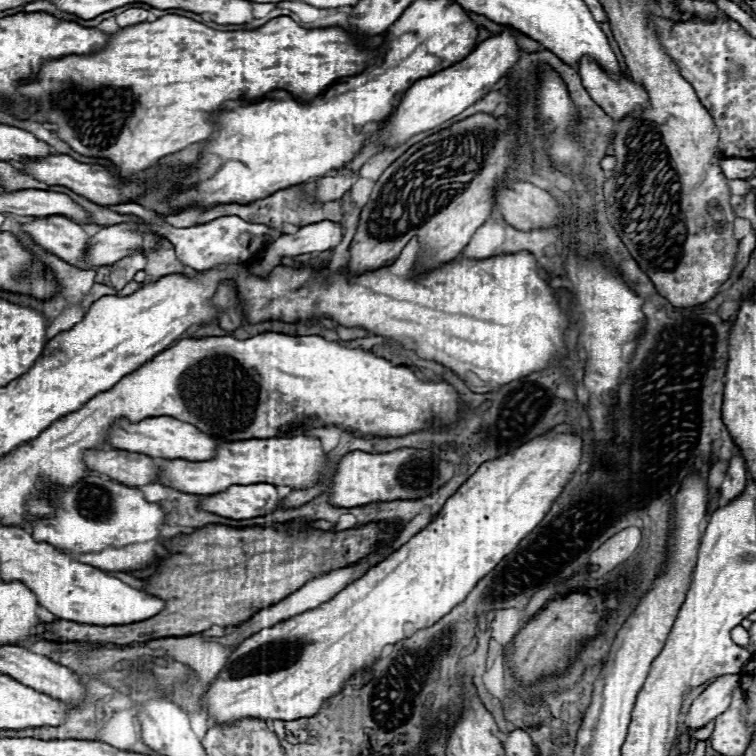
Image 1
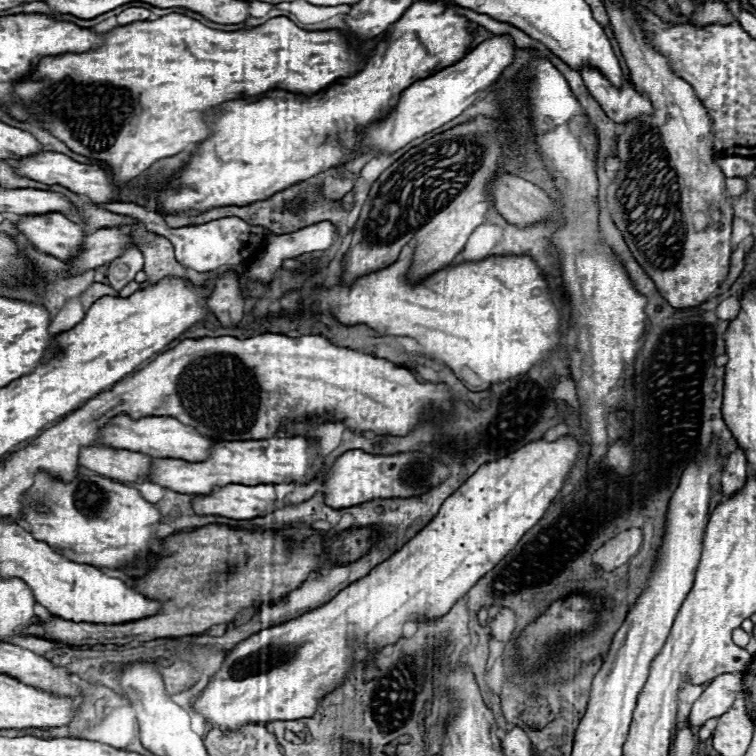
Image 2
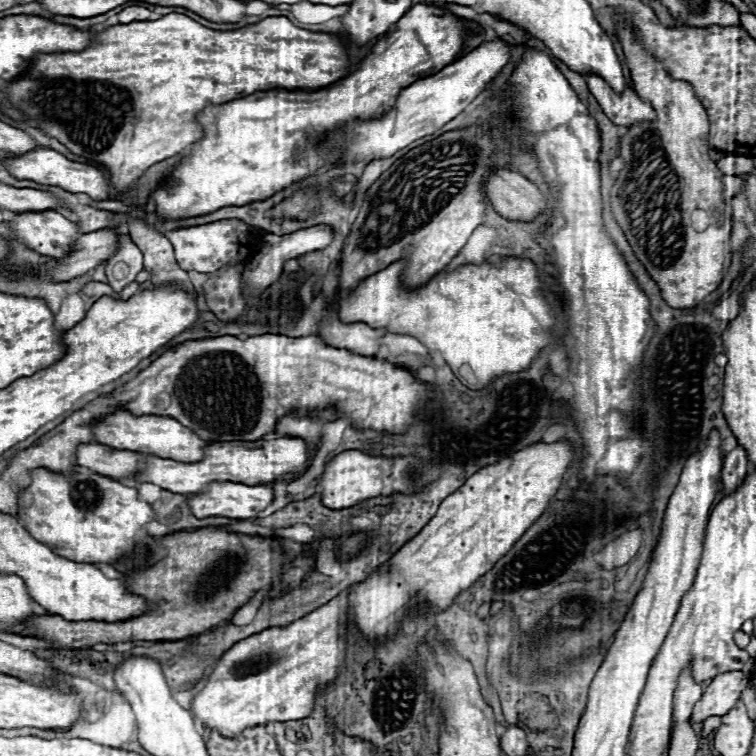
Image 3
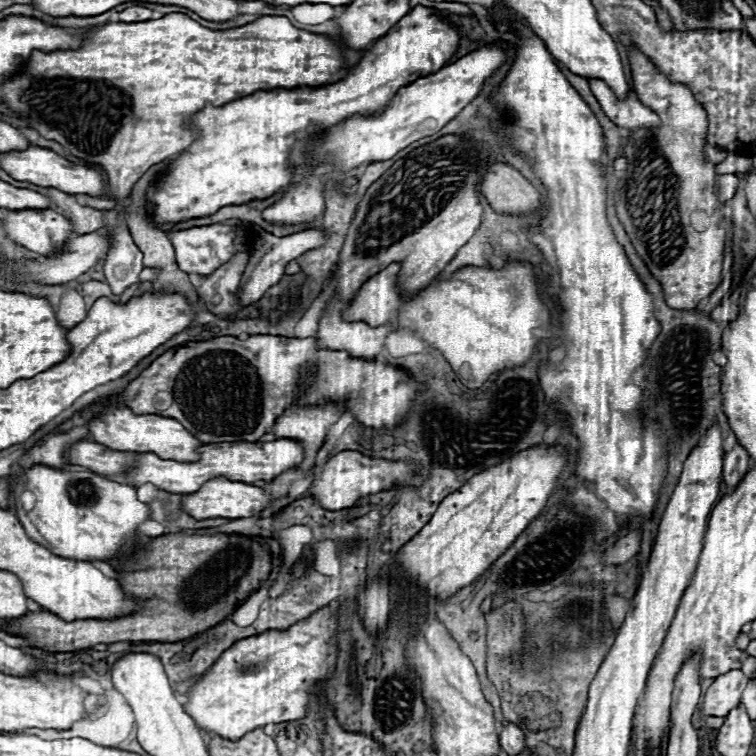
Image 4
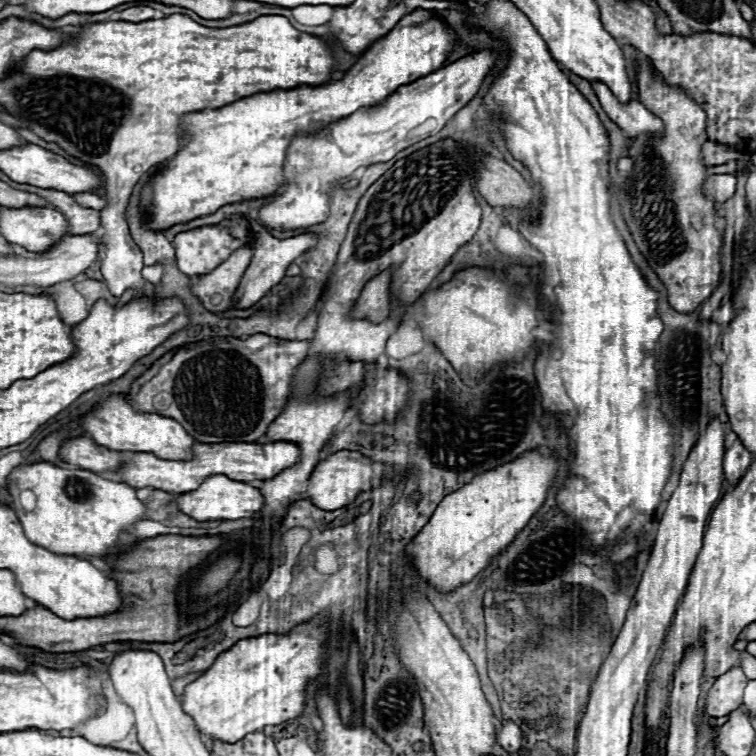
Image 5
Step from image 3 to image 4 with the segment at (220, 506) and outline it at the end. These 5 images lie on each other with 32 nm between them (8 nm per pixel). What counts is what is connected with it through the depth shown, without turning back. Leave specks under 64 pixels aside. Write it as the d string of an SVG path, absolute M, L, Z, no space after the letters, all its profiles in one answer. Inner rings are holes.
M212 478L208 482L204 482L200 490L196 490L188 496L182 496L182 508L196 520L250 518L250 516L258 516L266 506L268 506L268 494L262 488L250 486L250 484L236 484L236 482L224 480L224 478Z

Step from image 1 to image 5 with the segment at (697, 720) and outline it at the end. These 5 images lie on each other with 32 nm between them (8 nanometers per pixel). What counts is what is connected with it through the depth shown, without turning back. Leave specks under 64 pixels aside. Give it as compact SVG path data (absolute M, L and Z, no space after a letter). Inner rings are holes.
M736 666L718 676L706 696L706 714L718 718L730 714L732 710L738 710L742 706L742 694L746 682L748 678L744 676L742 668Z

